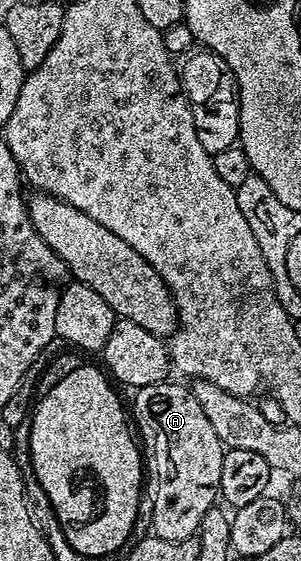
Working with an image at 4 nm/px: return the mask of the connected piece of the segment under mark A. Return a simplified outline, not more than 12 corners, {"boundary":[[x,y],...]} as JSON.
{"boundary":[[191,387],[135,389],[152,435],[158,538],[190,540],[226,445]]}

